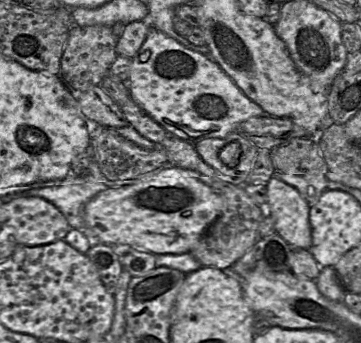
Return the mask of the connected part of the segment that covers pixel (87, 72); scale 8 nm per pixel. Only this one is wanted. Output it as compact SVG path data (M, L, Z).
M74 25L61 58L60 78L69 89L85 91L93 86L100 85L111 64L118 57L116 53L115 36L111 26Z

